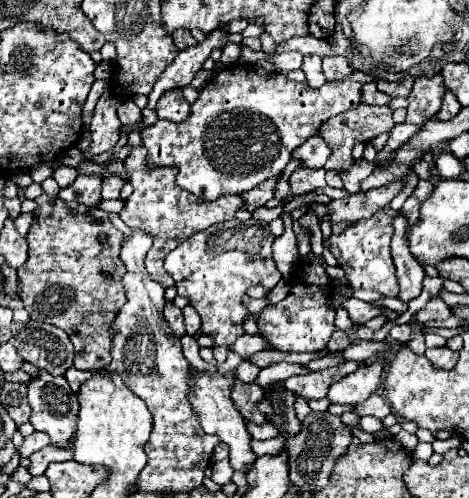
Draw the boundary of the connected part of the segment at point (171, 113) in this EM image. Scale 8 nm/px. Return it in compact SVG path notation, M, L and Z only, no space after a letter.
M182 89L176 91L166 91L158 105L156 105L158 119L170 119L170 121L184 121L190 115L190 105L182 97Z

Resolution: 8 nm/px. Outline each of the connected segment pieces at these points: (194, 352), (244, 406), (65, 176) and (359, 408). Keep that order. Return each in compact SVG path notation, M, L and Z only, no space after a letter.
M182 337L180 341L182 341L182 347L184 347L184 355L186 355L186 359L190 361L192 367L204 371L206 375L216 375L218 373L216 367L212 367L204 359L200 359L200 347L198 347L198 343L196 343L194 337Z
M234 379L231 393L234 406L248 421L252 421L256 425L266 423L264 415L256 409L256 403L262 399L262 395L264 395L264 391L256 383L242 383L240 379Z
M60 163L60 167L54 171L54 179L56 179L56 183L60 185L60 187L68 187L68 185L72 185L74 183L74 179L76 179L76 169L72 169L72 167L66 167L66 165L62 165Z
M372 393L364 403L360 405L354 405L354 413L358 417L364 417L364 415L372 415L376 419L384 419L388 413L390 413L390 405L378 395L378 393Z

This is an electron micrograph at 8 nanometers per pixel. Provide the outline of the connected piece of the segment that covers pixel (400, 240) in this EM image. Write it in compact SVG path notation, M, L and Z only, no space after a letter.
M400 213L396 217L396 221L392 221L392 227L394 227L392 259L396 265L396 277L398 277L398 285L400 285L398 297L408 303L410 299L420 295L422 281L424 281L426 273L424 273L424 267L408 251L408 241L406 241L408 219L406 219L406 215Z

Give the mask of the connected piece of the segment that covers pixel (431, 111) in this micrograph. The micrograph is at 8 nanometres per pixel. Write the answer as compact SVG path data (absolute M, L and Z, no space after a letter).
M434 73L432 77L428 77L428 75L416 77L412 93L408 97L410 105L408 105L408 113L406 113L406 123L420 125L438 113L442 93L444 93L442 85L444 83L442 83L440 73Z

